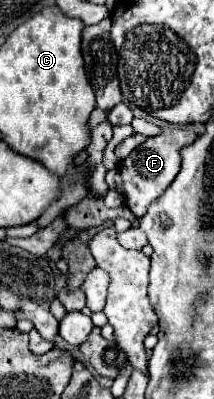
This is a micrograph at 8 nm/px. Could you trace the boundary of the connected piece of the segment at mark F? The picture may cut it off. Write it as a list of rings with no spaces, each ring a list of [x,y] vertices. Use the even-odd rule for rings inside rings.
[[[169,126],[163,130],[163,134],[151,136],[147,142],[143,142],[139,148],[135,148],[125,160],[119,162],[119,174],[121,174],[123,190],[125,190],[125,206],[133,214],[143,216],[147,212],[149,204],[165,192],[165,188],[173,182],[173,178],[179,172],[179,166],[181,166],[179,150],[183,146],[191,144],[195,138],[197,138],[197,134],[191,130]]]

